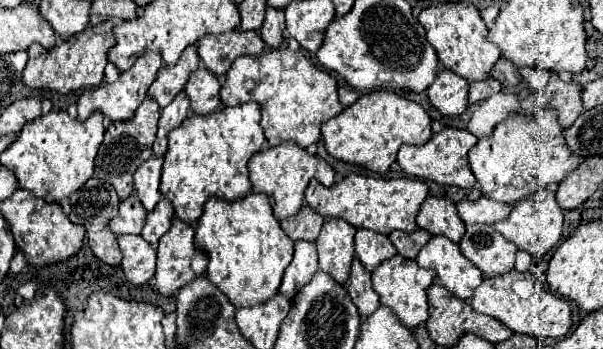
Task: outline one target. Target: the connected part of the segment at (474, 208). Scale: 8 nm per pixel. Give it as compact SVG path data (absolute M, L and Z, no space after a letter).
M481 196L479 200L461 200L457 202L459 216L465 224L495 224L497 220L503 220L509 216L511 206L505 202L495 202L491 198Z

